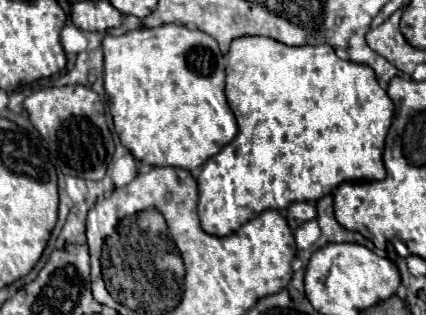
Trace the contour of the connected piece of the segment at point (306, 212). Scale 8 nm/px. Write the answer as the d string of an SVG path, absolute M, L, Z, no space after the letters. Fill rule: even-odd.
M292 203L288 207L288 213L286 213L286 219L288 219L288 225L292 229L298 229L302 223L310 221L316 217L316 207L312 203Z

